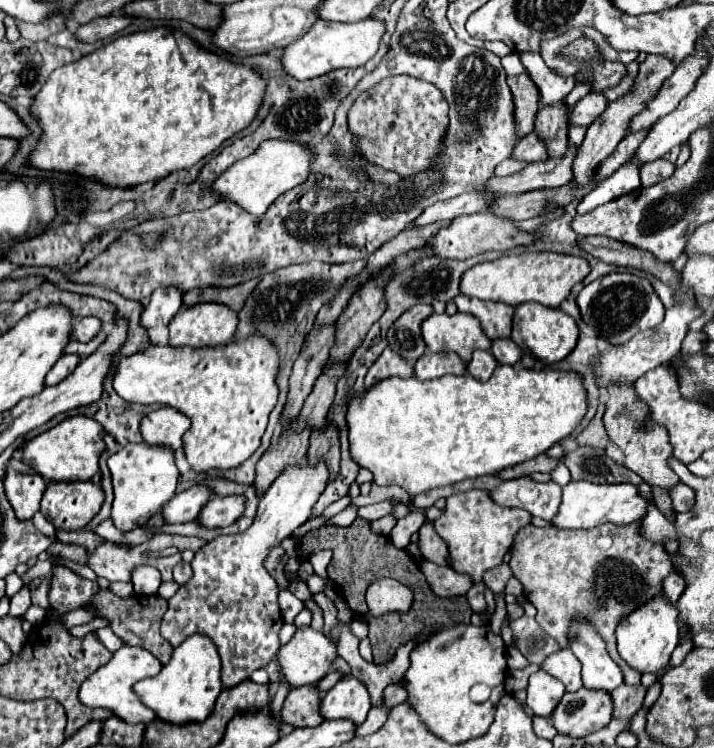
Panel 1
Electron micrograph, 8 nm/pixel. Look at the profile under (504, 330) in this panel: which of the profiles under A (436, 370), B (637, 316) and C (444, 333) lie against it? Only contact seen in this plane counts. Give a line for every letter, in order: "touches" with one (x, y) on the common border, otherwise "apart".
A: apart
B: apart
C: touches (479, 323)

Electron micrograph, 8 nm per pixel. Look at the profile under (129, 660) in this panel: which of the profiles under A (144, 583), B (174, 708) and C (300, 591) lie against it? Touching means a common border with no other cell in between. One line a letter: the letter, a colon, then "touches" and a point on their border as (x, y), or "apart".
A: apart
B: touches (138, 695)
C: apart

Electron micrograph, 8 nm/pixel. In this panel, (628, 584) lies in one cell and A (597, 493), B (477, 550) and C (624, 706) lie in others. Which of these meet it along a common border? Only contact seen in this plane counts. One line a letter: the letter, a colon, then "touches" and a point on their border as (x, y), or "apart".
A: touches (594, 526)
B: touches (514, 535)
C: touches (631, 684)

